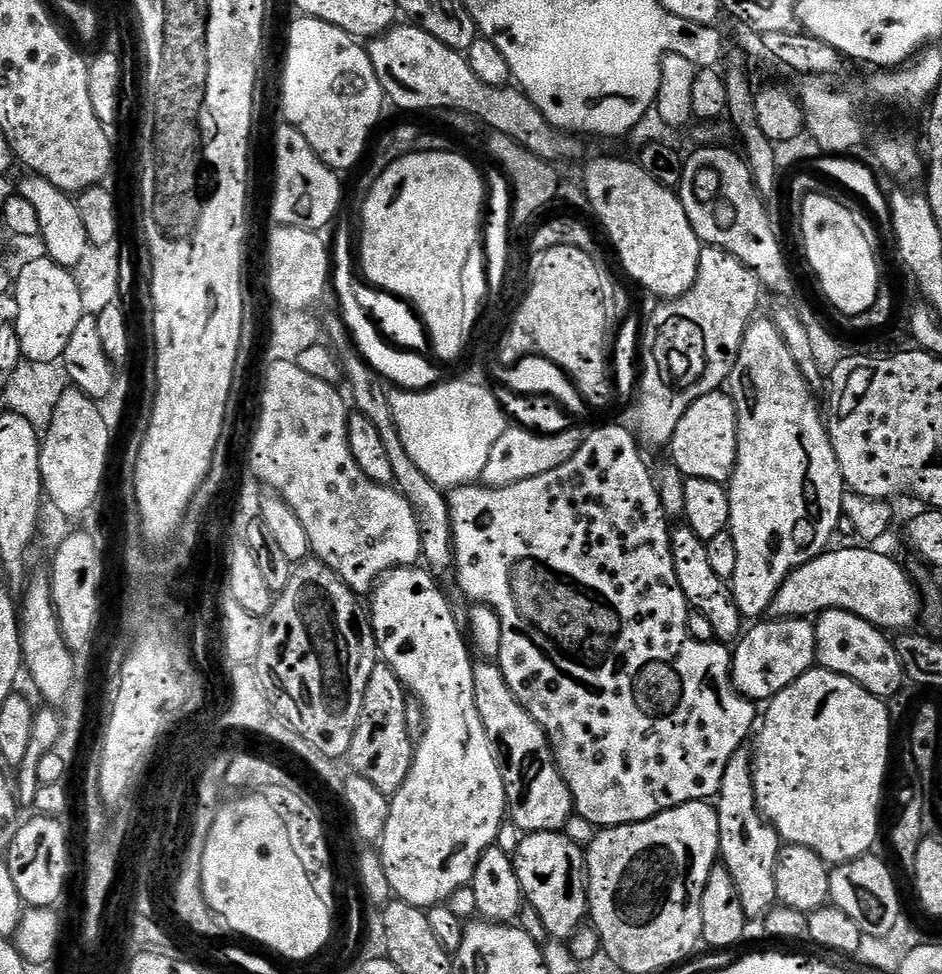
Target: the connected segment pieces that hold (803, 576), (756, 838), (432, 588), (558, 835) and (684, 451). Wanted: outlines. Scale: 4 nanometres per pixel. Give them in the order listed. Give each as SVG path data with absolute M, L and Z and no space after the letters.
M868 546L860 548L829 549L805 566L795 568L780 584L778 594L774 594L771 615L777 619L809 619L830 609L845 609L855 616L874 624L877 628L891 632L911 629L920 614L920 596L911 575L886 554Z
M747 747L739 748L734 758L730 758L726 774L722 774L722 786L715 797L714 807L718 814L720 831L719 859L726 866L726 870L730 870L734 886L738 886L738 898L742 902L744 913L750 918L764 918L777 903L774 870L776 859L780 857L782 841L756 805L752 758L753 753Z
M427 567L395 568L376 585L370 596L370 601L372 600L372 608L370 604L372 633L376 635L376 647L379 655L382 657L383 663L389 664L394 670L394 674L398 674L398 678L404 684L405 689L415 697L424 712L423 729L414 748L414 759L410 770L406 774L406 782L402 782L402 786L397 792L391 793L390 796L386 830L380 839L378 851L382 862L382 870L386 870L386 882L390 882L392 887L393 897L397 900L405 900L410 906L425 910L436 905L443 905L450 898L450 894L454 894L454 890L471 885L474 870L478 866L478 858L482 858L484 851L495 845L496 835L499 834L499 828L506 821L508 811L508 799L506 798L500 767L496 765L496 756L492 753L492 744L488 740L486 726L482 726L482 718L478 718L478 706L474 702L474 674L472 673L474 656L470 651L469 641L462 631L461 621L460 624L456 621L456 616L452 613L452 608L448 605L443 590L436 584L439 584L437 577L433 576Z
M530 832L521 835L520 844L511 858L514 874L518 874L518 886L522 890L524 900L534 910L538 910L538 918L542 918L542 926L546 926L549 937L553 940L567 941L579 932L588 916L585 849L581 845L579 848L564 832Z
M717 390L698 398L698 402L694 402L690 410L682 414L682 422L678 422L678 430L674 430L671 452L671 463L685 478L710 478L710 482L727 485L738 458L738 418L727 391Z

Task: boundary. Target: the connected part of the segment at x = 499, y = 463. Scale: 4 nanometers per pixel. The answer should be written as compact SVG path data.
M509 426L502 438L494 442L494 450L490 450L490 459L486 462L482 483L492 488L514 486L514 482L538 478L538 474L546 474L557 466L562 466L562 462L570 462L570 458L574 458L578 446L582 446L585 438L585 433L578 429L579 427L573 426L565 432L541 434L528 428Z

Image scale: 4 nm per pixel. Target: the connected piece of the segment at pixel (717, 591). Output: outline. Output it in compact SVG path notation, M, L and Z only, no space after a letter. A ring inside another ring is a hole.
M687 526L673 527L670 531L670 554L674 558L674 574L678 574L678 586L682 586L682 594L686 594L689 609L710 621L717 641L739 640L746 628L745 617L740 615L734 602L731 583L718 578L718 574L710 566L710 554L705 540L698 538L698 534L694 534L694 530Z

